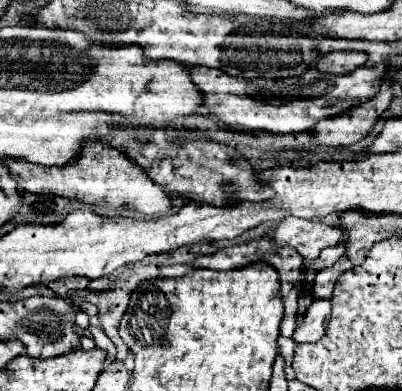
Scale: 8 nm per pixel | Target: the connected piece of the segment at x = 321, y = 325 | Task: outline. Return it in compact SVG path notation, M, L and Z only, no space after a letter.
M314 300L310 304L310 308L304 314L302 324L296 326L292 338L300 344L300 342L314 342L318 338L322 338L326 326L330 320L330 300Z

